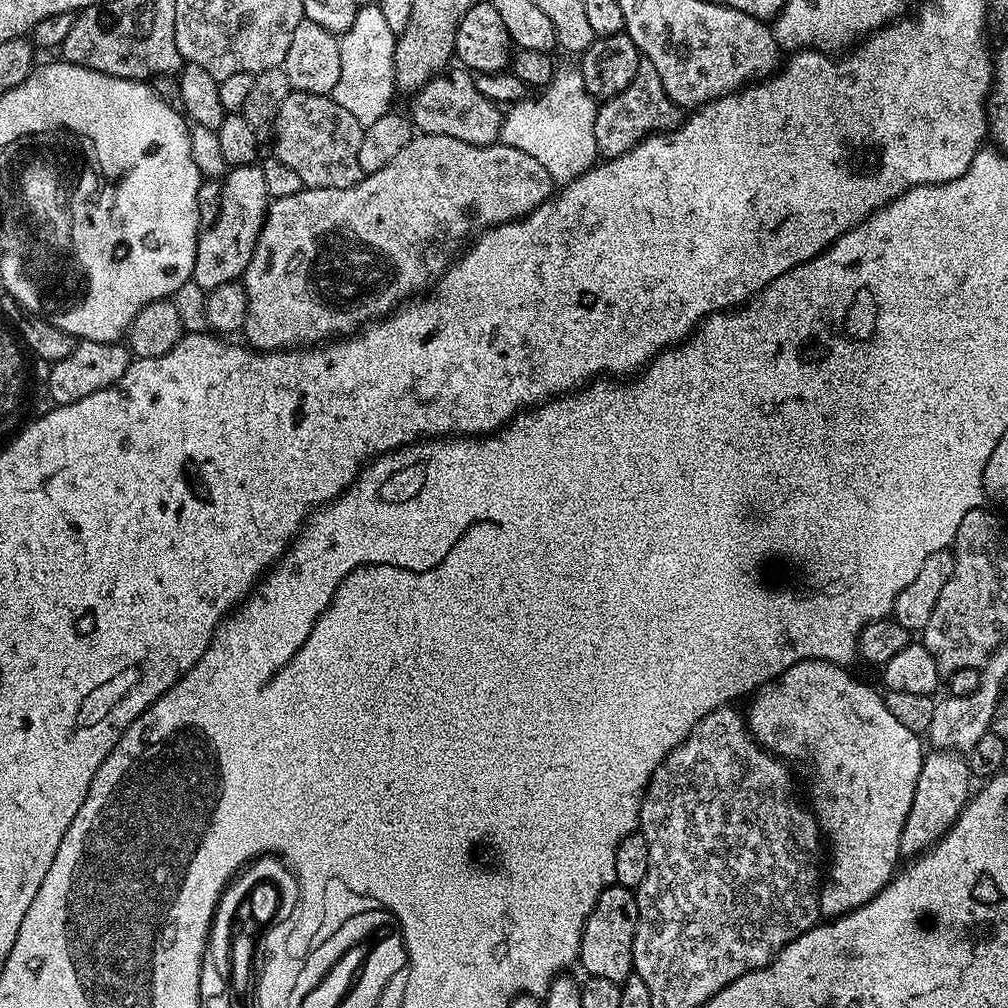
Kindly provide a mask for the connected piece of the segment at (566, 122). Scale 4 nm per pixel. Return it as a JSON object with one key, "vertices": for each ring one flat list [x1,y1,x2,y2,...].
{"vertices":[[557,67,547,88,531,100,525,98,511,105,500,121,500,140,522,154,530,154,542,162,553,181,567,182,578,178,597,163,598,153,594,142,594,118,598,101,584,85,579,67]]}

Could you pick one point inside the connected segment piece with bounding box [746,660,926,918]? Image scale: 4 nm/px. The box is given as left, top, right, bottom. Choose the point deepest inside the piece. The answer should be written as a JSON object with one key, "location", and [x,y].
{"location":[861,765]}

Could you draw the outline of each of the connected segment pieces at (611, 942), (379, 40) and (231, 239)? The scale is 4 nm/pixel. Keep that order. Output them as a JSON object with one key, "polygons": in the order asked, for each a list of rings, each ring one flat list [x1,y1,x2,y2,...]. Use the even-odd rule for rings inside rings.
{"polygons":[[[615,883,611,888,602,890,590,918,586,918,580,943,579,967,585,968,588,976,608,978,623,985,633,975,632,959,634,958,634,934,638,926,638,902,633,889,623,888]],[[361,3,356,10,354,26,339,37,342,54,342,71,338,73,338,86,330,93,350,113,363,128,382,118,392,105,392,95,397,95,394,78,394,50,398,33,390,28,382,14,379,3]],[[259,163,229,167,222,180,222,206,218,210,218,218,196,238,191,283,211,290,231,280,239,281,243,277,260,237,269,203,266,181]]]}

